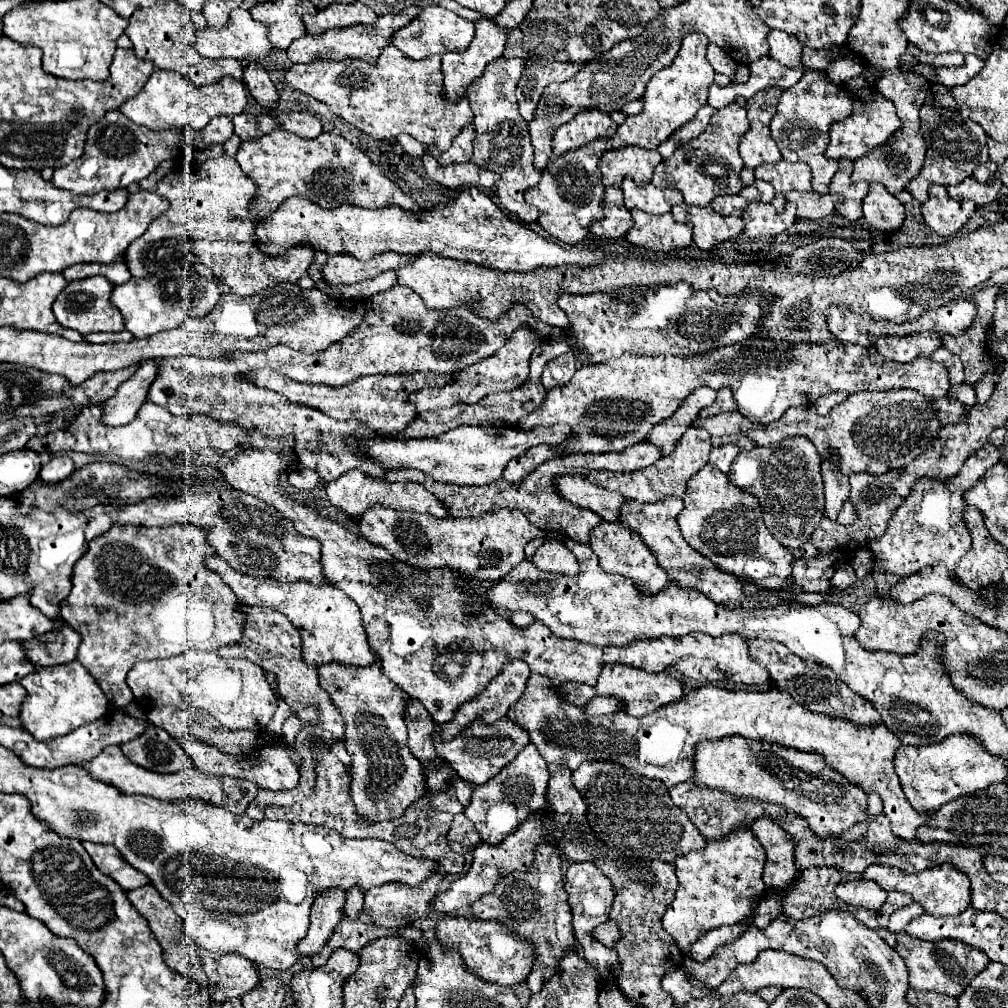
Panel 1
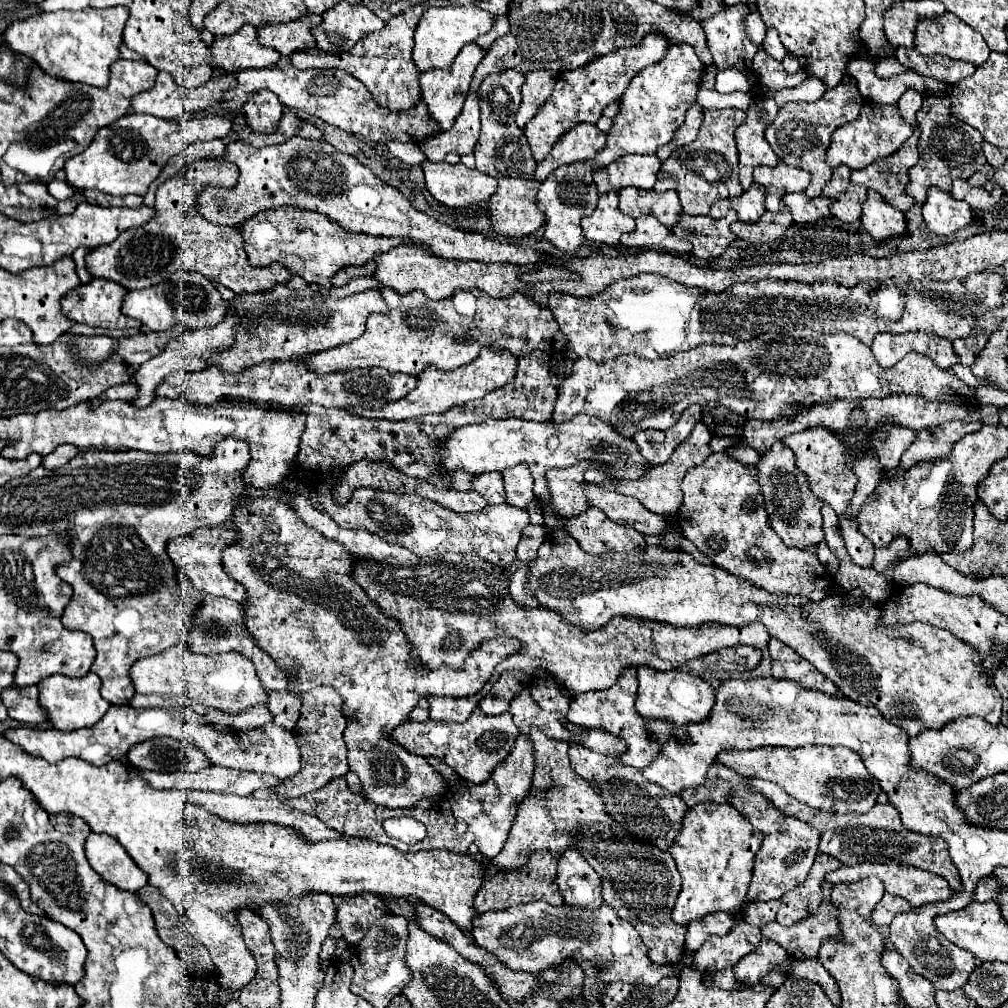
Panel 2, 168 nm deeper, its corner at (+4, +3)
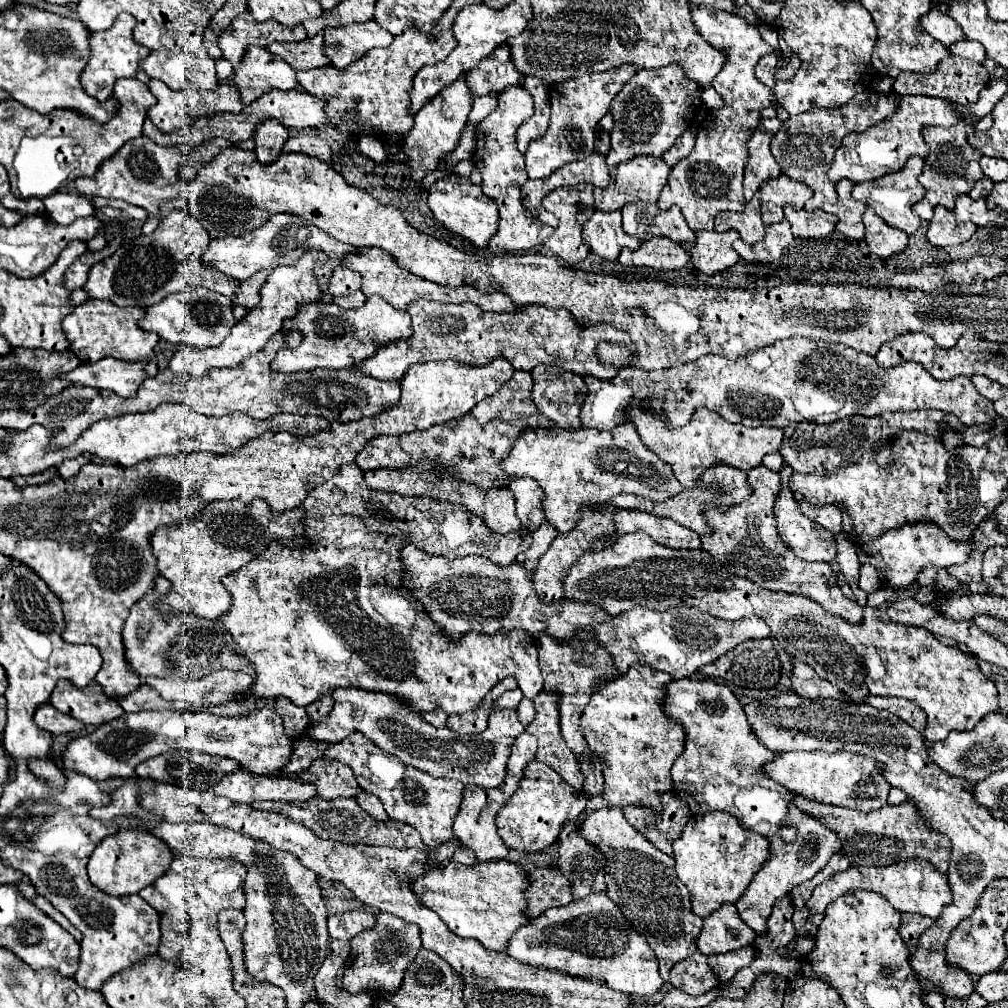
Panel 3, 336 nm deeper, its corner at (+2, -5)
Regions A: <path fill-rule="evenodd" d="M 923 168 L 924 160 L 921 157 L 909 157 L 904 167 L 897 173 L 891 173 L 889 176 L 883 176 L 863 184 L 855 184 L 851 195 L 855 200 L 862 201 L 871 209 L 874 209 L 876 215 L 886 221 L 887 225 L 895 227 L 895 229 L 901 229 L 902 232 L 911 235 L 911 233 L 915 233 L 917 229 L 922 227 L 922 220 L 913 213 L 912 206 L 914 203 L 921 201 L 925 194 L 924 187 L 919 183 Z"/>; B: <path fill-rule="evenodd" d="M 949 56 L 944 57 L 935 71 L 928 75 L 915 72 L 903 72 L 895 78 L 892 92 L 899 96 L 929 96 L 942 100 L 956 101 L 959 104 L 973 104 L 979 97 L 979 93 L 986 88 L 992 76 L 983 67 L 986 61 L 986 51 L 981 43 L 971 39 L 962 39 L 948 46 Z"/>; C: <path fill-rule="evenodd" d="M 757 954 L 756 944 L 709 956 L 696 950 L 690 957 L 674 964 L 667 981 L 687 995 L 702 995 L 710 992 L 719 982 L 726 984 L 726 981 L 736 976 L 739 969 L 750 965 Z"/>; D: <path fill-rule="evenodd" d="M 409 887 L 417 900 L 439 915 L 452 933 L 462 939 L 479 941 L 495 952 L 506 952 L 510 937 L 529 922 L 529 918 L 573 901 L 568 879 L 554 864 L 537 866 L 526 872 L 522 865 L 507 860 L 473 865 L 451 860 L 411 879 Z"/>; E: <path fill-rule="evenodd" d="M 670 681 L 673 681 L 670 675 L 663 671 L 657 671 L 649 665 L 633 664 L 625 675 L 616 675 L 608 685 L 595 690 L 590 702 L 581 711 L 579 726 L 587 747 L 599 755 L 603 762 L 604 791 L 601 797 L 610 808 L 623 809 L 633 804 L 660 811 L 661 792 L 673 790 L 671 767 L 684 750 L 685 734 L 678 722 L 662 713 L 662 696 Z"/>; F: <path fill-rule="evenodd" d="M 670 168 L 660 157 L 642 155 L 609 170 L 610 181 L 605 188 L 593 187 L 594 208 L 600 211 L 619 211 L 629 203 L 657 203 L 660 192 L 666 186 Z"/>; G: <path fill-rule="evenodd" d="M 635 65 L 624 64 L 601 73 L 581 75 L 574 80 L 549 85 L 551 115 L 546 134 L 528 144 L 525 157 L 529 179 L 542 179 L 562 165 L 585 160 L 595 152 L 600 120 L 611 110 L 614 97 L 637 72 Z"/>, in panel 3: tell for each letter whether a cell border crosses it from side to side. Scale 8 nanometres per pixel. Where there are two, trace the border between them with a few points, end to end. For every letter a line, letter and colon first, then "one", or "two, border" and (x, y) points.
A: one
B: two, border (949, 55), (954, 54), (970, 58), (982, 64)
C: two, border (707, 956), (709, 967), (719, 981)
D: two, border (527, 872), (526, 885), (523, 891), (525, 908), (522, 912), (528, 918)
E: one
F: one
G: one

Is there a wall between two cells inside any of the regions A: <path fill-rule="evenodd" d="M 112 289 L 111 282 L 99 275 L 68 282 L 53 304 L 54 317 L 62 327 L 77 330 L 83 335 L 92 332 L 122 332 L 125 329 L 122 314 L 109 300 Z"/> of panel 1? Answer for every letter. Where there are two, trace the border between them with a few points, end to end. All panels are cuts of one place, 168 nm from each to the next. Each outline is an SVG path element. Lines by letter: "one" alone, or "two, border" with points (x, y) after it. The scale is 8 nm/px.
A: one

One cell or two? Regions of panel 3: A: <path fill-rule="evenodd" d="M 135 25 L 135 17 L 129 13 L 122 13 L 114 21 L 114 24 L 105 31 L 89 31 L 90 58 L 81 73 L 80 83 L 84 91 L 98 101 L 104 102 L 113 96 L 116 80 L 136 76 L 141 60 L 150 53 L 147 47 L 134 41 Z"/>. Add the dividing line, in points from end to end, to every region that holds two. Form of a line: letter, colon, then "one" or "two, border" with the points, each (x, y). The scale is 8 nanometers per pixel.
A: one

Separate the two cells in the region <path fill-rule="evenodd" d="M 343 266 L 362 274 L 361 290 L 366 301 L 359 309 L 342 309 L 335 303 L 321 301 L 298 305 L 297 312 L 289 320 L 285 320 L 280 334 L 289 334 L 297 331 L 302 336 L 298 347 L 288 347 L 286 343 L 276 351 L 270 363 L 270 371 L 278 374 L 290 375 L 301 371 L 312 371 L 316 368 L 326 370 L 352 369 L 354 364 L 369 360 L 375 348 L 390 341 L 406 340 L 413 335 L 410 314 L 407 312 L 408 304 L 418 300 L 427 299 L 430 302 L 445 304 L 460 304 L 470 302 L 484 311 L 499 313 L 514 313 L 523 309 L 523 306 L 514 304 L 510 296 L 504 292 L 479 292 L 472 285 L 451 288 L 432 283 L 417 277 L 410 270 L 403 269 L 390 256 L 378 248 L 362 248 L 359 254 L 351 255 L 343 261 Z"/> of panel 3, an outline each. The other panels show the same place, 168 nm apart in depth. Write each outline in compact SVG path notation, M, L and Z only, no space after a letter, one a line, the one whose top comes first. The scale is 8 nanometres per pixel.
M362 248L359 254L351 255L343 261L343 266L353 269L355 272L362 274L361 290L367 298L377 295L383 300L388 301L396 310L407 310L408 304L418 300L427 299L430 302L439 302L445 304L460 304L470 302L484 311L494 311L499 313L514 313L523 309L523 306L514 304L510 296L504 292L479 292L479 289L472 285L462 284L462 286L451 288L443 285L432 283L431 281L417 277L410 270L403 269L395 260L395 257L390 256L390 253L383 252L378 248Z
M377 295L366 298L359 309L342 309L335 303L321 301L298 305L297 312L285 320L280 334L297 331L302 336L298 347L288 347L286 343L276 351L270 363L270 371L290 375L301 371L312 371L316 368L326 370L352 369L354 364L369 360L375 348L390 341L406 340L413 335L411 318L407 310L396 310L388 301Z

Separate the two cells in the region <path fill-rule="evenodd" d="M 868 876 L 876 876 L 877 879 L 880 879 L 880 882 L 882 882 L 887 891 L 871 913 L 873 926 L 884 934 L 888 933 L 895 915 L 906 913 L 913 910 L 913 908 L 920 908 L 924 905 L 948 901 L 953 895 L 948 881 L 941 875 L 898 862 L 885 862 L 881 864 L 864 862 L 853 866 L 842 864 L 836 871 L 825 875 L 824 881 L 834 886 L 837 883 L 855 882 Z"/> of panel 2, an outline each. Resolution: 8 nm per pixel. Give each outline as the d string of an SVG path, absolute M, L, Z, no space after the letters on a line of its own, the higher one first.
M864 862L853 866L842 864L836 871L829 872L825 875L824 881L834 886L837 885L837 883L855 882L868 876L876 876L877 879L880 879L880 882L882 882L888 893L892 894L892 896L902 897L902 899L908 901L908 904L912 905L913 908L945 902L953 895L952 888L949 887L948 881L941 875L898 862L885 862L881 864Z
M886 892L871 913L873 926L878 931L881 931L881 933L886 934L894 916L910 910L913 910L913 907L908 904L908 901L905 901L902 897L892 896L892 894Z

